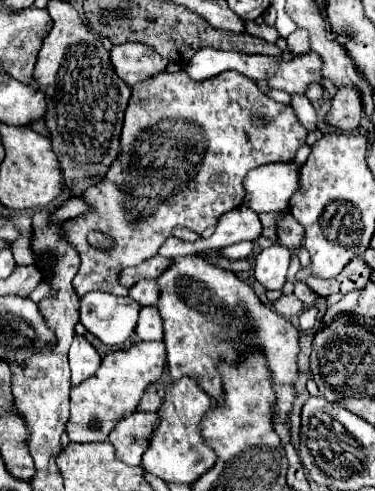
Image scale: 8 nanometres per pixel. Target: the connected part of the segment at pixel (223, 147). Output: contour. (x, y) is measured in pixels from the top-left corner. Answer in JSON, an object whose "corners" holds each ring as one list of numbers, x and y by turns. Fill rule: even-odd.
{"corners":[[164,70,150,80,134,84,120,136,120,160,116,160,106,174,106,184,98,184,84,192,82,198,92,206,92,212,72,218,62,226,64,236,78,248,82,260,74,278,76,294,84,296,86,292,98,290,128,296,128,288,120,286,118,280,124,268,138,266,150,256,156,256,174,226,184,226,198,234,208,226,216,226,222,214,242,204,242,180,246,172,262,164,294,160,298,148,306,144,306,136,308,130,298,122,292,106,272,100,254,84,254,80,238,76,238,72,222,72,222,76,194,82,186,72,172,74],[260,116,268,118,270,126,254,126,252,122],[92,230,106,234,112,240,112,246,108,250,90,246,86,236]]}

